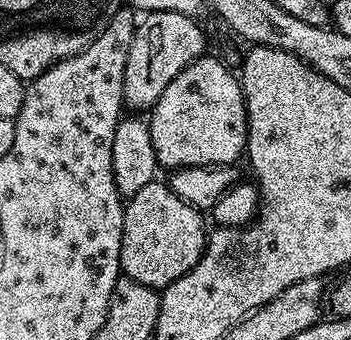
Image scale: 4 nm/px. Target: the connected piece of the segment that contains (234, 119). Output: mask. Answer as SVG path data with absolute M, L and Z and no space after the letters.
M200 57L190 64L188 68L184 68L184 72L180 72L180 76L176 76L176 80L172 80L172 84L168 84L168 88L164 88L160 100L149 111L148 121L152 132L152 144L156 148L159 167L166 168L166 166L170 166L169 169L175 171L182 166L228 166L237 163L239 161L238 157L240 159L243 157L246 149L246 101L242 95L242 84L239 75L235 71L233 74L220 59L210 57Z

